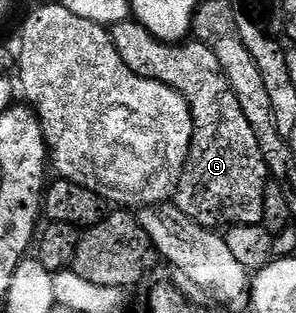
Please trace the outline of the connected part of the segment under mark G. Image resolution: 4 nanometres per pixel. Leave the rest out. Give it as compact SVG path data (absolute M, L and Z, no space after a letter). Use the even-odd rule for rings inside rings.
M136 21L113 24L109 32L110 40L116 45L116 53L124 57L124 65L128 65L132 73L145 79L160 81L176 89L184 97L184 101L188 101L194 132L186 164L181 177L178 178L178 188L174 191L173 206L178 207L180 213L188 213L192 221L211 229L261 224L264 213L264 189L268 182L264 153L260 153L260 145L256 145L256 133L252 133L252 125L248 125L248 117L244 117L244 109L240 109L236 93L232 93L232 85L228 85L228 77L224 77L224 69L220 69L216 53L212 53L208 45L197 41L163 43Z

